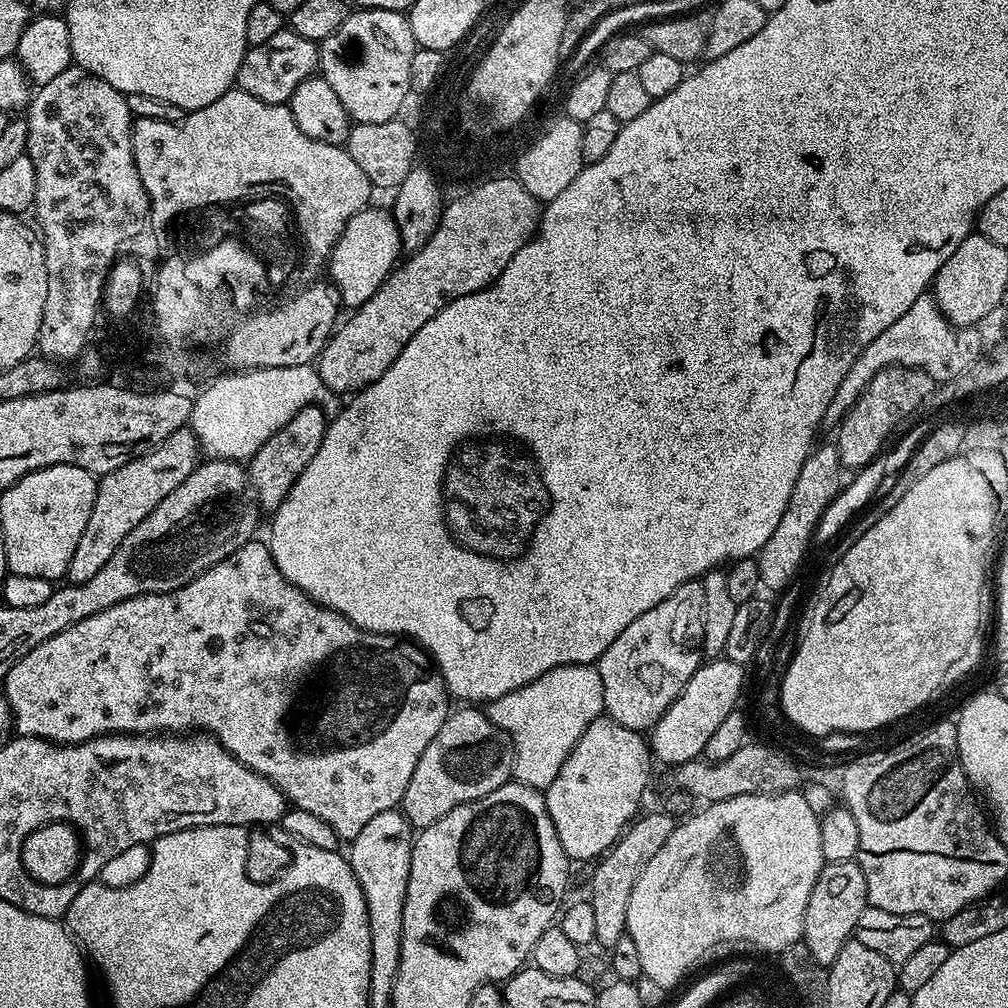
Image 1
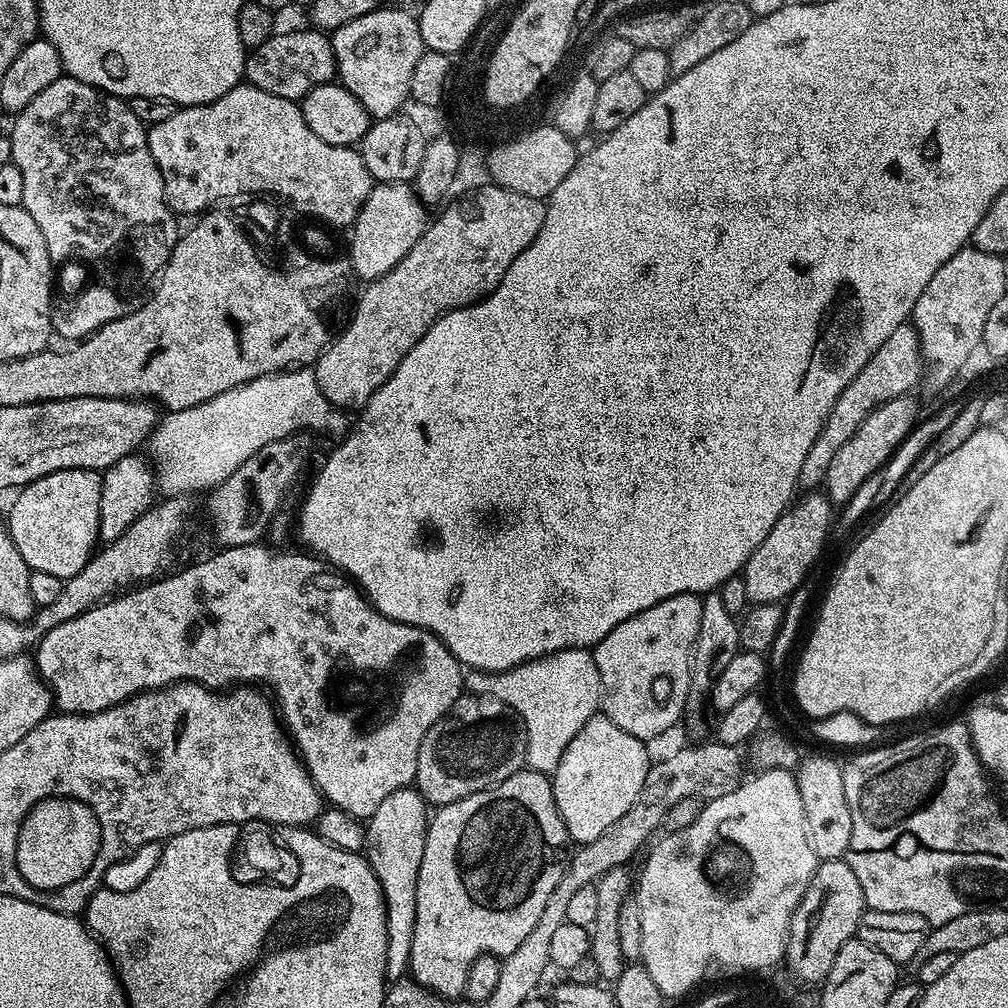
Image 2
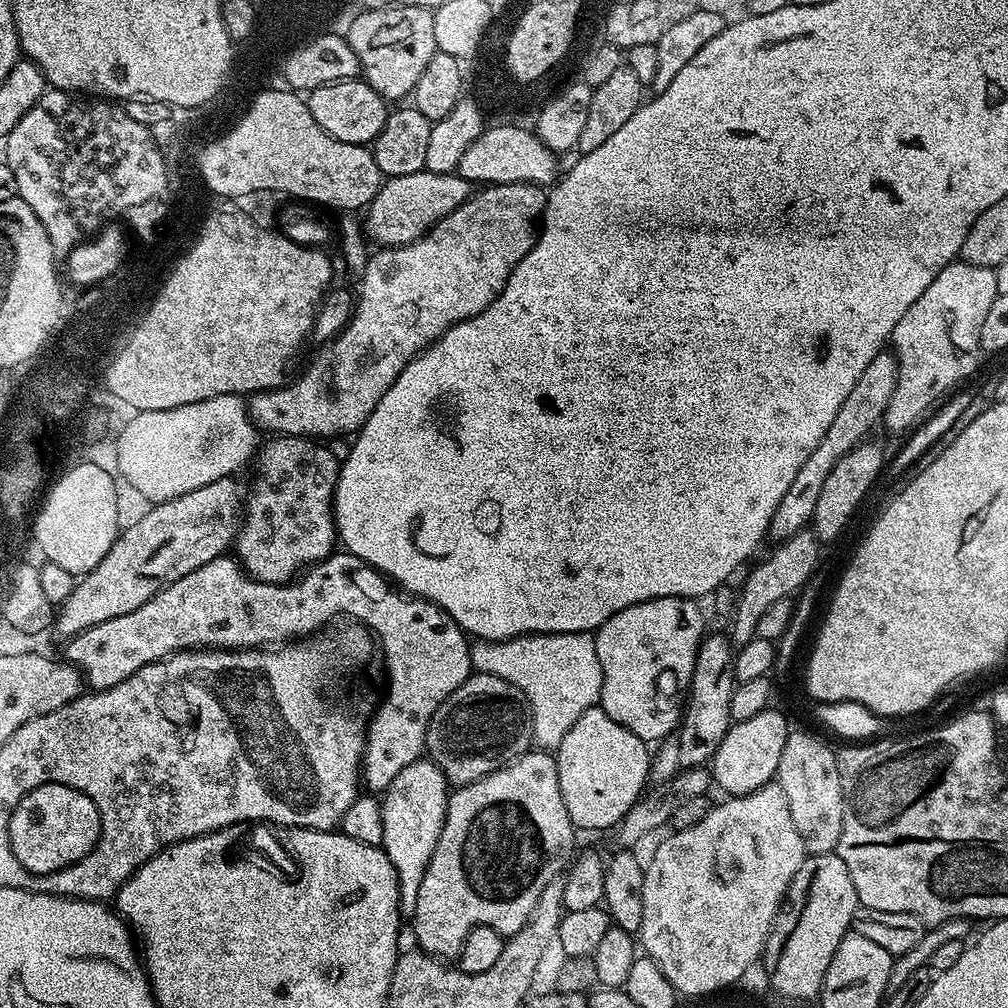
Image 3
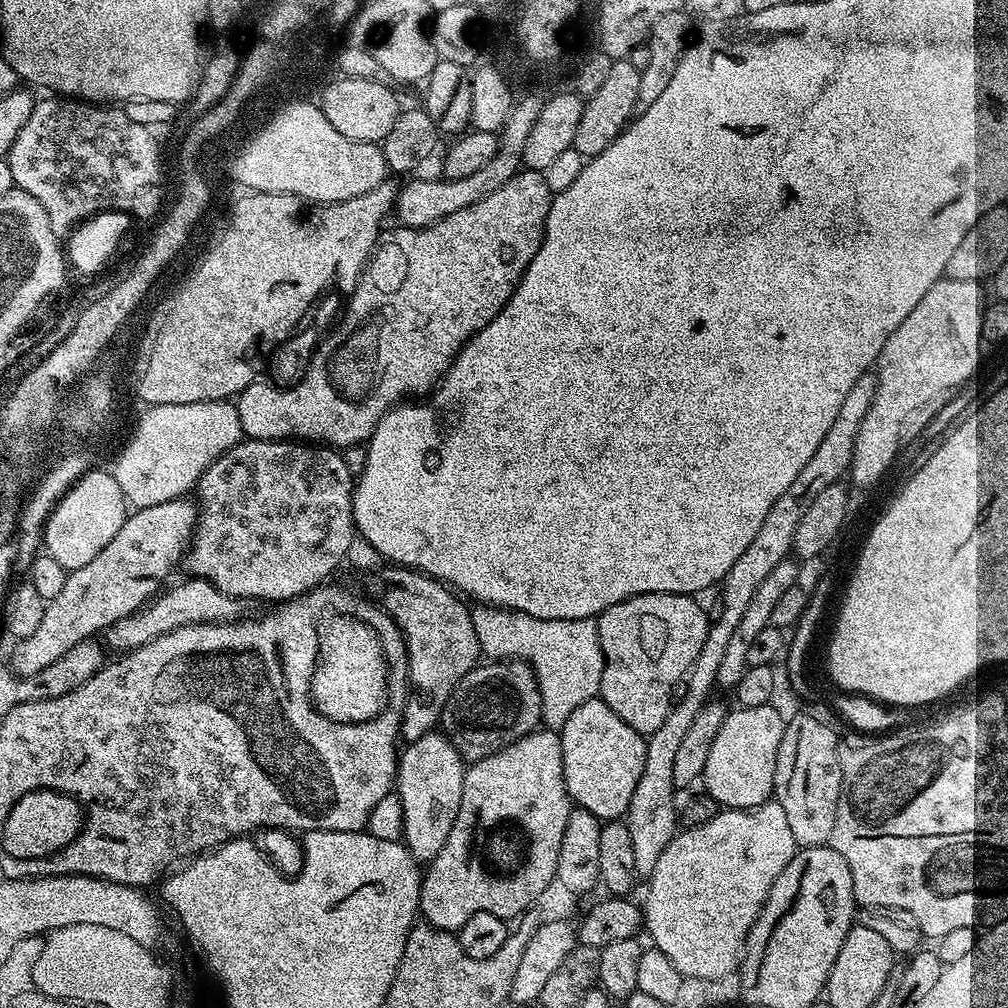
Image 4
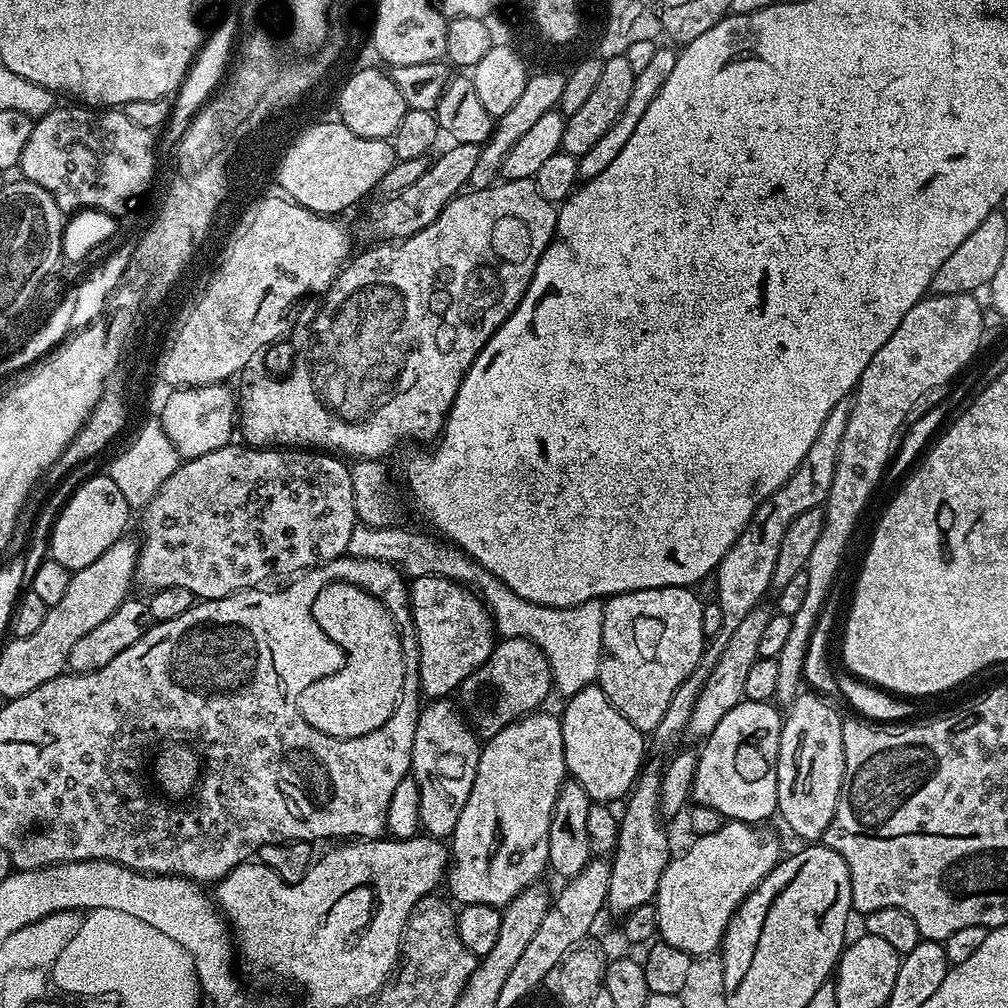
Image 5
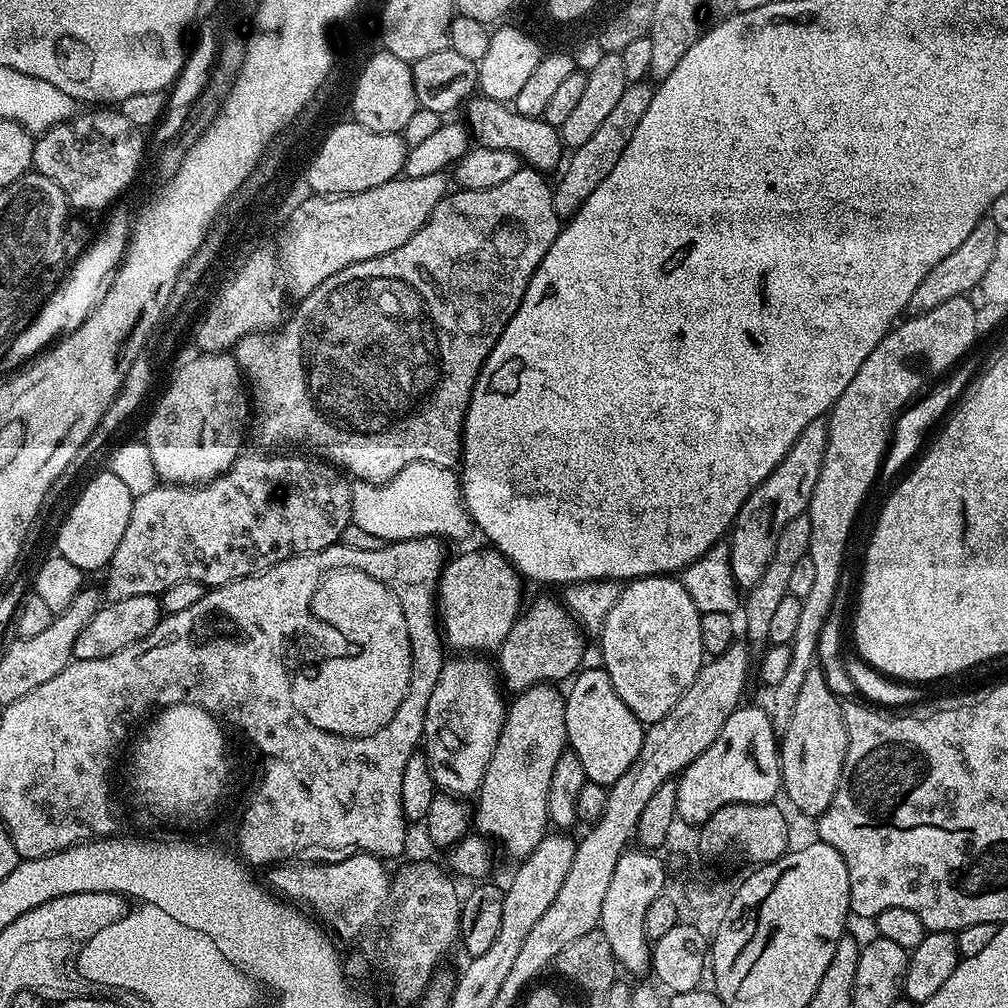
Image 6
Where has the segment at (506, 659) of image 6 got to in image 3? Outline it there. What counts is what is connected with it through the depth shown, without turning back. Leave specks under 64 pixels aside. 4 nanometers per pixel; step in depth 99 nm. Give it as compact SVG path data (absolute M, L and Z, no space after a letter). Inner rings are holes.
M473 671L472 675L438 706L424 739L427 755L436 761L449 785L463 786L478 778L490 775L494 770L504 767L509 760L524 755L533 747L532 713L528 710L528 700L524 691L494 674Z

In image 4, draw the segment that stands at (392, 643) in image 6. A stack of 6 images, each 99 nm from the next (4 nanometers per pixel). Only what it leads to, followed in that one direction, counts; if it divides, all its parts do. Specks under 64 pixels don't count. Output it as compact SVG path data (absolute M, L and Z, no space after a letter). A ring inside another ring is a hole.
M338 622L324 634L324 648L328 652L317 674L319 680L314 686L316 705L313 708L331 721L343 724L360 724L381 715L385 709L386 658L378 654L374 638L360 626Z

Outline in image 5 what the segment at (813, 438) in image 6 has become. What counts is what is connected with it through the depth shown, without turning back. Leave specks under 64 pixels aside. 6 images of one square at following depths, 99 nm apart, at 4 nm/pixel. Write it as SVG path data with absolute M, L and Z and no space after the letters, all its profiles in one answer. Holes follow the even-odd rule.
M846 399L838 402L834 410L830 410L826 422L822 422L822 430L818 430L818 438L814 438L810 451L806 458L802 458L798 470L794 470L791 478L778 491L770 494L770 498L761 502L758 510L754 510L754 518L750 518L746 530L738 534L738 542L734 542L734 546L726 550L726 558L722 558L714 573L714 600L722 610L721 629L705 643L702 658L698 666L694 666L686 682L682 682L682 686L674 690L674 698L670 698L670 706L666 714L662 714L662 722L658 722L654 733L654 739L658 743L672 744L680 735L683 737L687 733L690 714L702 694L706 678L710 678L714 666L718 666L718 658L722 658L722 650L726 650L726 642L730 642L730 634L734 634L734 629L742 623L746 614L750 614L750 610L761 607L763 600L760 599L772 588L774 565L778 563L778 549L782 546L782 538L790 527L790 522L794 522L794 518L805 510L821 507L827 500L830 486L834 482L834 466L838 462L842 434L846 434L846 422L850 418L852 405L853 401Z

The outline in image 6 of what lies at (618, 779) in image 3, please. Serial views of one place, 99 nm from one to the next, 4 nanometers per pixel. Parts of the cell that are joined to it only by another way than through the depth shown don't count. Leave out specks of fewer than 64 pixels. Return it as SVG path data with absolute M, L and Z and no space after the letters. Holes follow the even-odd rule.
M587 668L576 673L571 681L572 689L566 692L567 747L578 754L578 762L582 762L582 770L586 770L591 783L611 786L630 770L634 758L638 758L645 725L640 723L630 706L618 698L618 690L614 690L614 682L610 682L610 674L605 668Z

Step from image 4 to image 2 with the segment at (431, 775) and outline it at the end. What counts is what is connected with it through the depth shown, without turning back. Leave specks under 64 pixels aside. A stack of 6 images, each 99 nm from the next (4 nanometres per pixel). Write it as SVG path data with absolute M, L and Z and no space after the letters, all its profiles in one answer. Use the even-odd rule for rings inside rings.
M409 786L394 790L394 794L384 799L382 806L378 806L378 810L374 810L374 814L366 820L364 847L386 902L386 974L392 982L405 979L410 968L410 946L414 946L414 910L418 898L418 870L422 866L422 850L426 846L429 819L429 805L415 787Z

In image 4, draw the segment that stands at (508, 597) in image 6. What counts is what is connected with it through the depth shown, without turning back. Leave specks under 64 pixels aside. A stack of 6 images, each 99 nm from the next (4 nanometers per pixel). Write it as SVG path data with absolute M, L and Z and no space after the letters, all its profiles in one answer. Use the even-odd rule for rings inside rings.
M399 566L389 569L380 580L381 586L384 587L382 603L391 623L400 624L401 630L404 631L404 648L408 651L408 701L405 702L404 712L402 711L400 716L400 736L411 742L422 738L439 725L440 715L449 694L468 671L477 667L482 653L478 638L474 638L474 622L469 605L464 605L465 601L453 589L424 575L423 572Z

